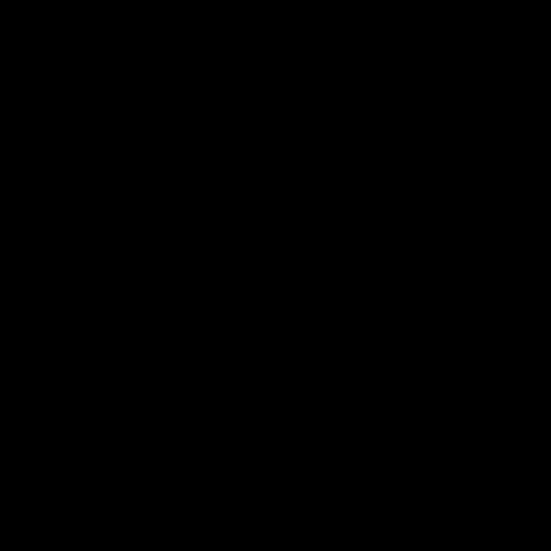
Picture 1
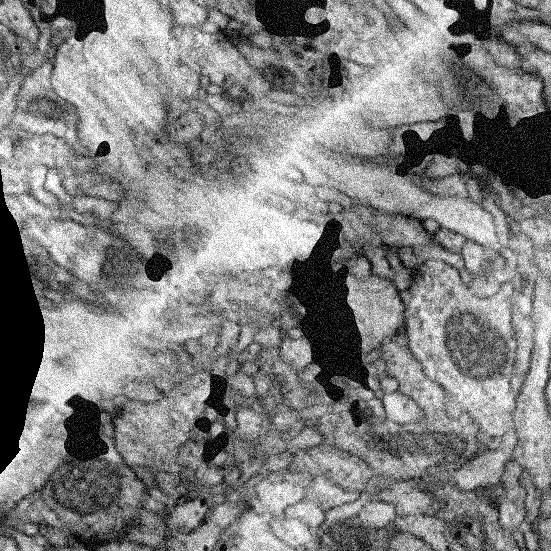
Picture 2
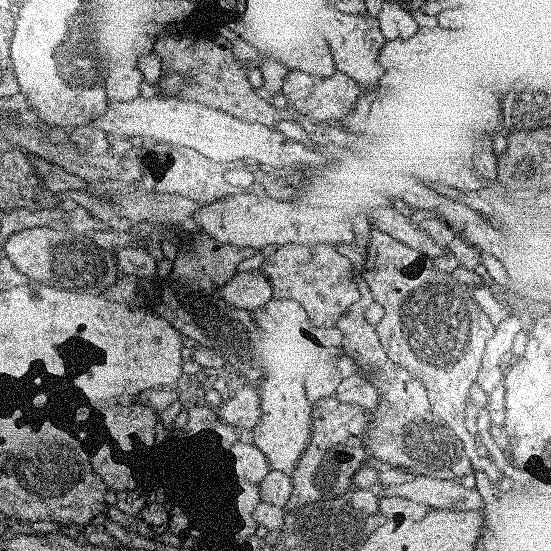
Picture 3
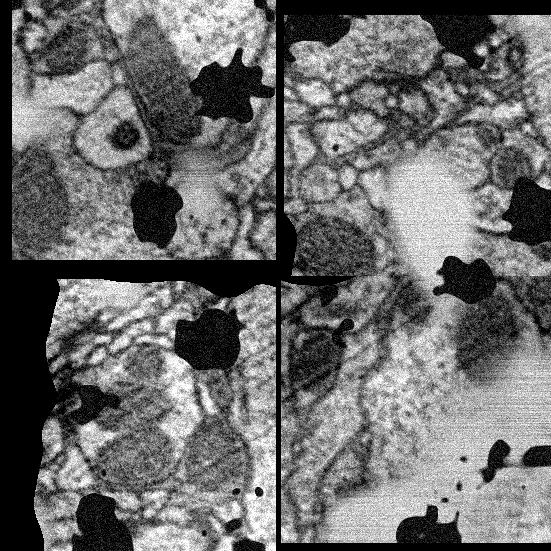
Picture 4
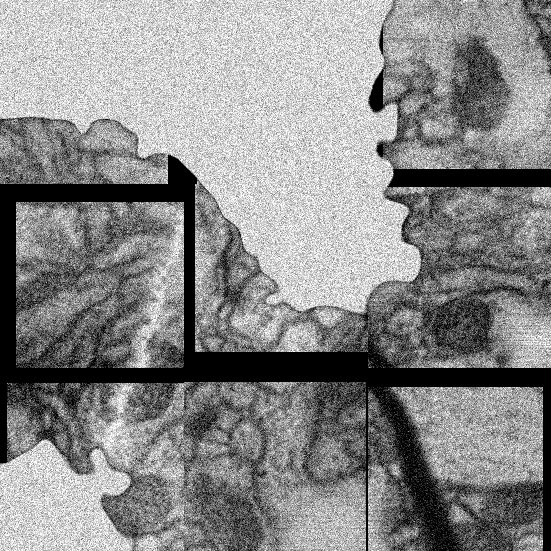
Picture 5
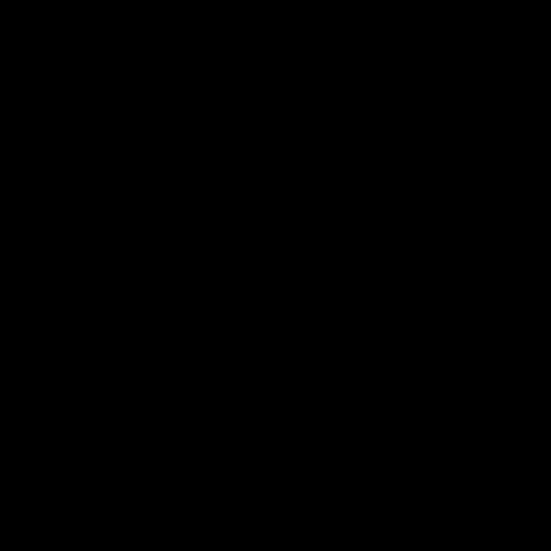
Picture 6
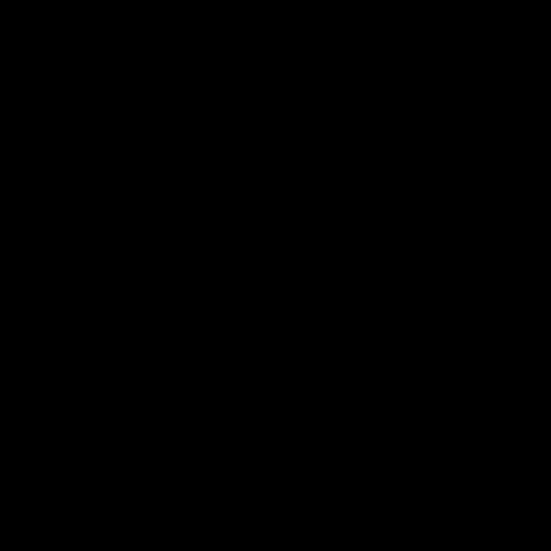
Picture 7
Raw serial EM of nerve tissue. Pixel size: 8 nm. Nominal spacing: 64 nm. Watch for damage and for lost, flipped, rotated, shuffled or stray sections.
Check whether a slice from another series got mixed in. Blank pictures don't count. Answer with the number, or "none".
4

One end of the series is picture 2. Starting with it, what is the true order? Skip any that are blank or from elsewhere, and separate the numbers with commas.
2, 3, 5

